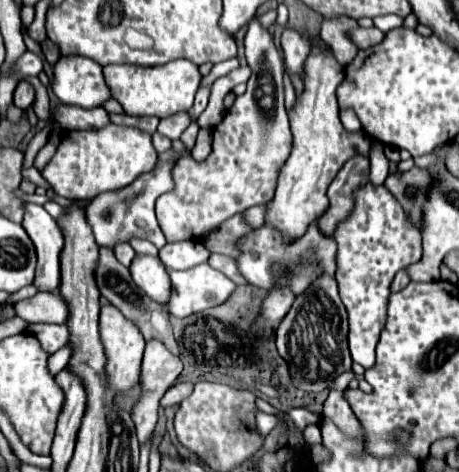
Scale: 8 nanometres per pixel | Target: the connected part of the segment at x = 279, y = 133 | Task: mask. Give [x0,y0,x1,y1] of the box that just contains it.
[156,17,292,241]

